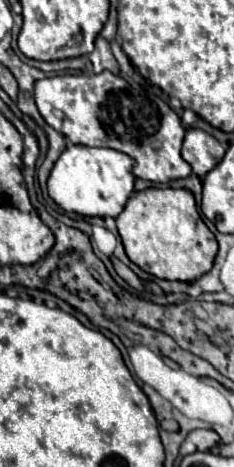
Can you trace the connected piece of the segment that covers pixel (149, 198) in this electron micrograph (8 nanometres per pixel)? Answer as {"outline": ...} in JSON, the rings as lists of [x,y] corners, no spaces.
{"outline":[[[188,189],[136,191],[116,217],[116,225],[128,259],[158,279],[196,281],[212,269],[218,243],[202,221],[194,195]]]}

